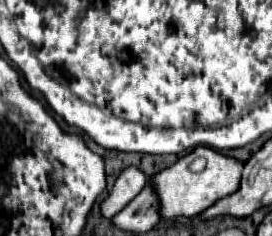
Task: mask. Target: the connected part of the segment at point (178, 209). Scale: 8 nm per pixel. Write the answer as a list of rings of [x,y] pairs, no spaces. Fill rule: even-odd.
[[[197,147],[189,155],[181,157],[175,165],[171,165],[151,177],[151,181],[157,189],[157,195],[161,199],[161,217],[175,217],[175,215],[193,217],[193,215],[203,213],[211,205],[215,205],[219,199],[223,199],[239,189],[241,173],[243,173],[243,161],[221,155],[209,147]],[[199,157],[203,157],[207,161],[207,165],[203,171],[193,171],[191,165]]]

